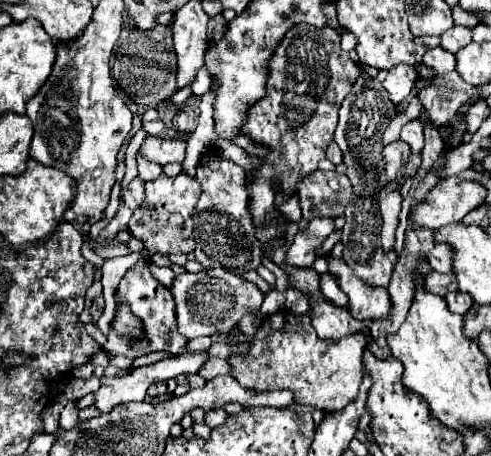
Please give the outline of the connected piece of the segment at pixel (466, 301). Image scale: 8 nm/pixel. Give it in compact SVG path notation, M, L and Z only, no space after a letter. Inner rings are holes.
M460 291L458 293L448 293L446 301L448 301L448 309L452 313L460 313L460 315L464 315L472 307L472 303L474 303L474 301L470 301L470 295L464 295L464 299L462 299Z

